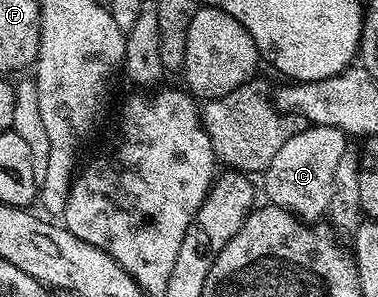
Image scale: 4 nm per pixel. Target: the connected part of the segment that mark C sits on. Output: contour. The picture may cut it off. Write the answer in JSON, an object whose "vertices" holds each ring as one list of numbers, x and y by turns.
{"vertices":[[308,125,304,131,289,137,267,170,262,172,261,191,267,194,266,202,304,221,322,220,331,210,333,172,341,161,341,153,345,153,348,146,348,136,336,127]]}

